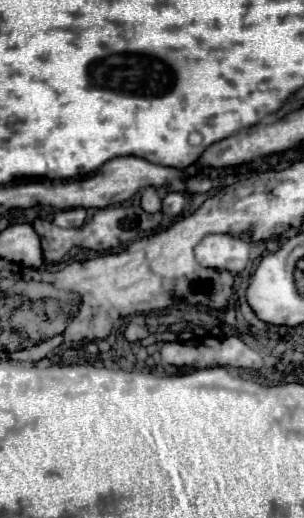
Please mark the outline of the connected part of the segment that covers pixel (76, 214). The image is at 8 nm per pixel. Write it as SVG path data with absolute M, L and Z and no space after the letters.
M70 208L70 210L60 210L54 216L54 224L62 228L80 228L86 222L86 210L84 208Z

